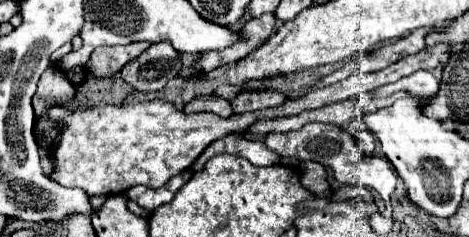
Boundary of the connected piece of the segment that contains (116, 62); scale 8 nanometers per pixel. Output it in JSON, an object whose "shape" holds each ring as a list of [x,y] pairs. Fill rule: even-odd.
{"shape":[[[150,43],[98,47],[92,53],[86,69],[92,71],[92,75],[114,75],[120,71],[120,67],[124,67],[124,63],[128,63],[130,59],[134,59],[136,55],[140,55],[148,47],[150,47]]]}

